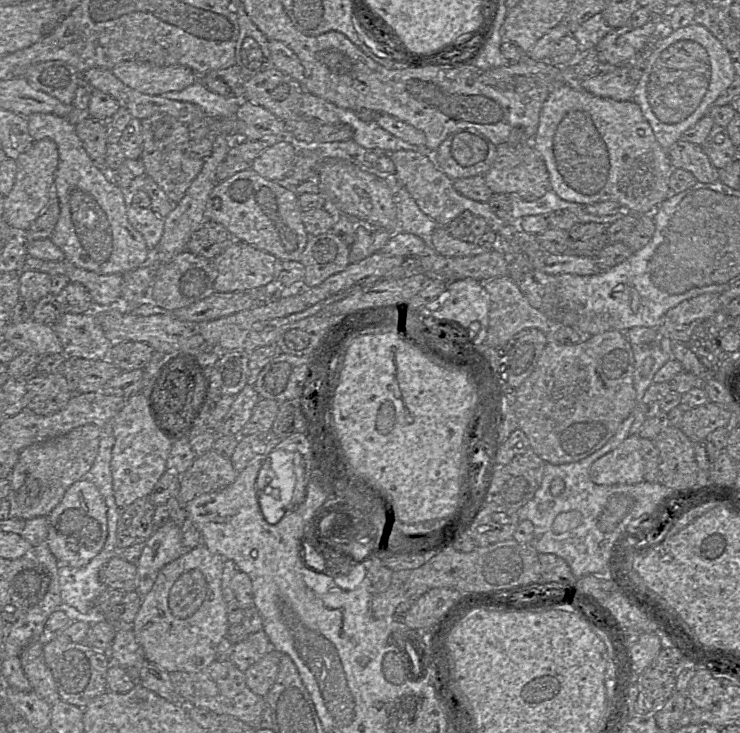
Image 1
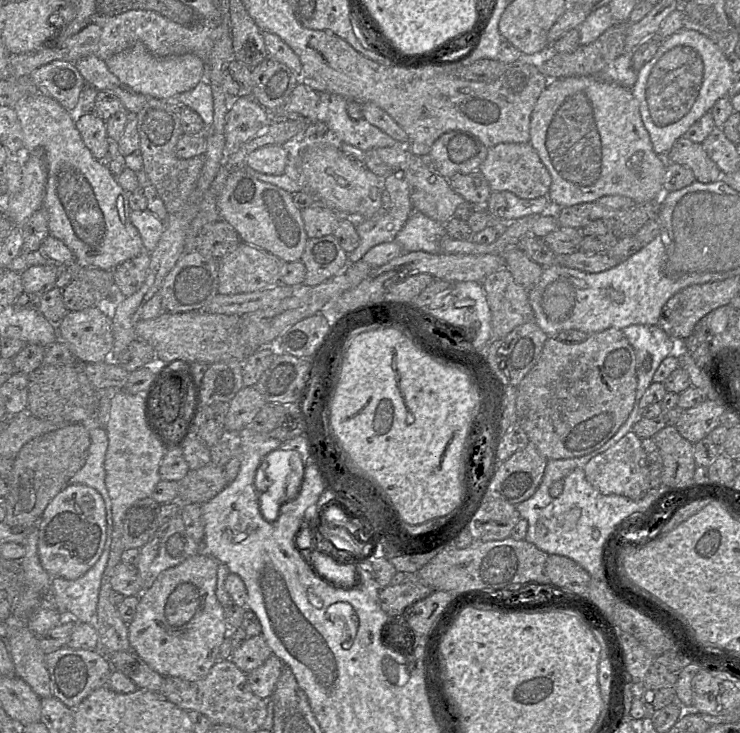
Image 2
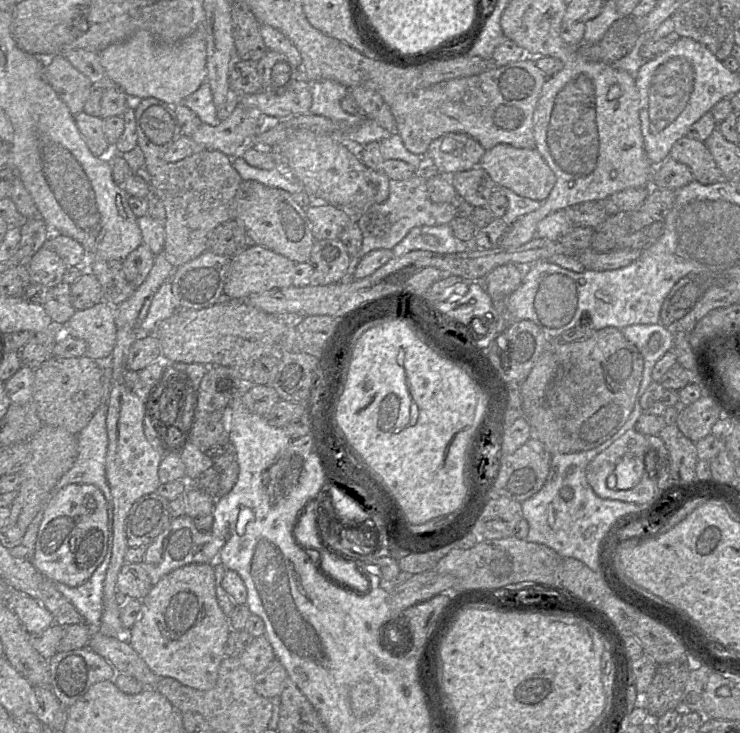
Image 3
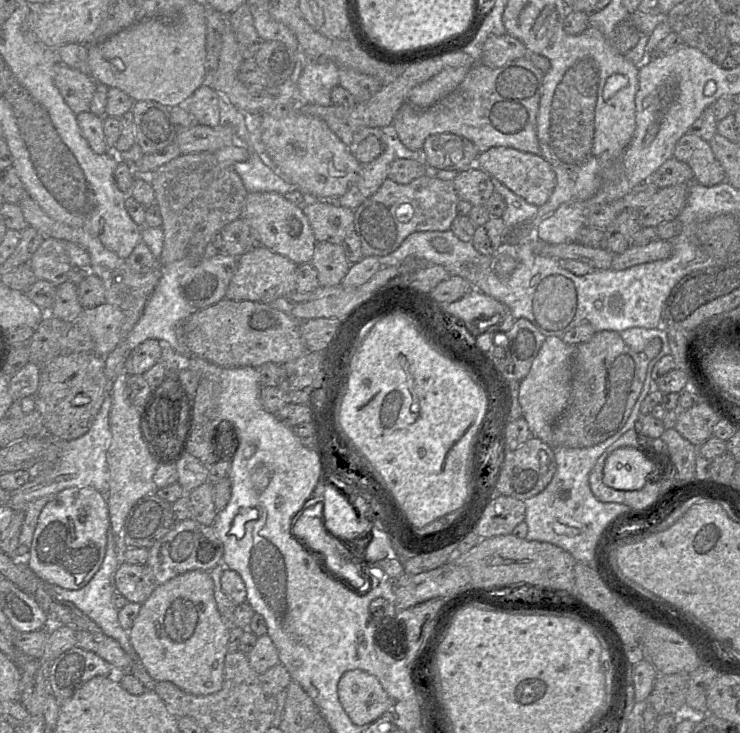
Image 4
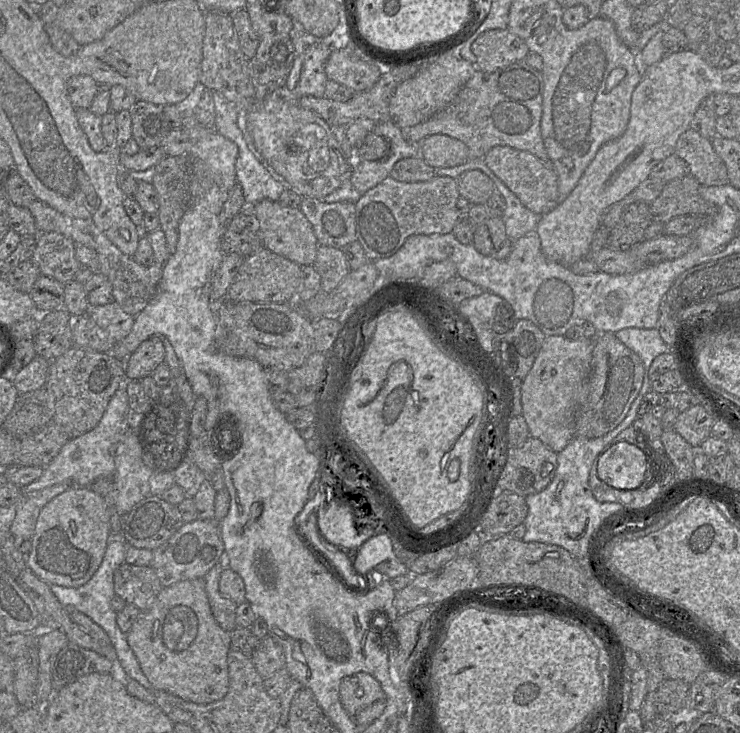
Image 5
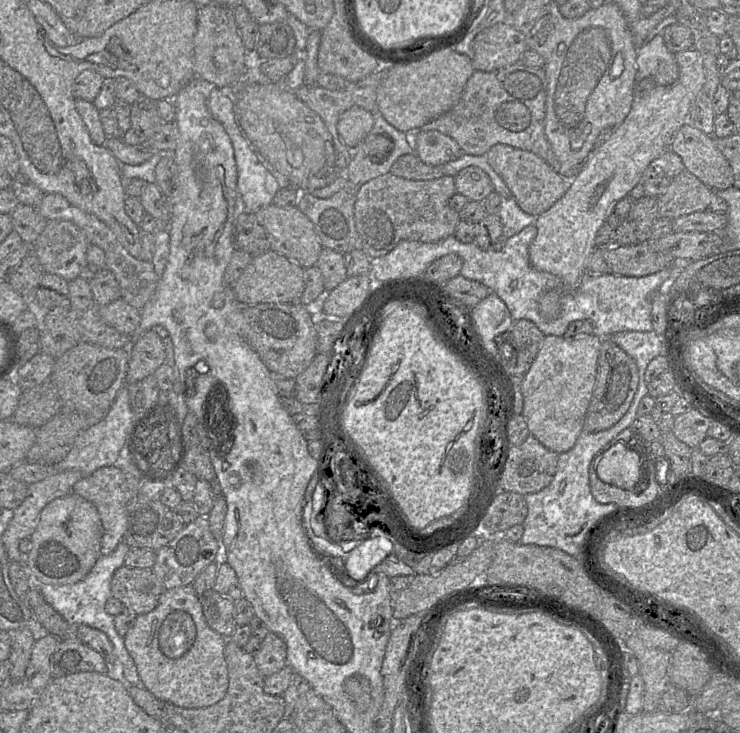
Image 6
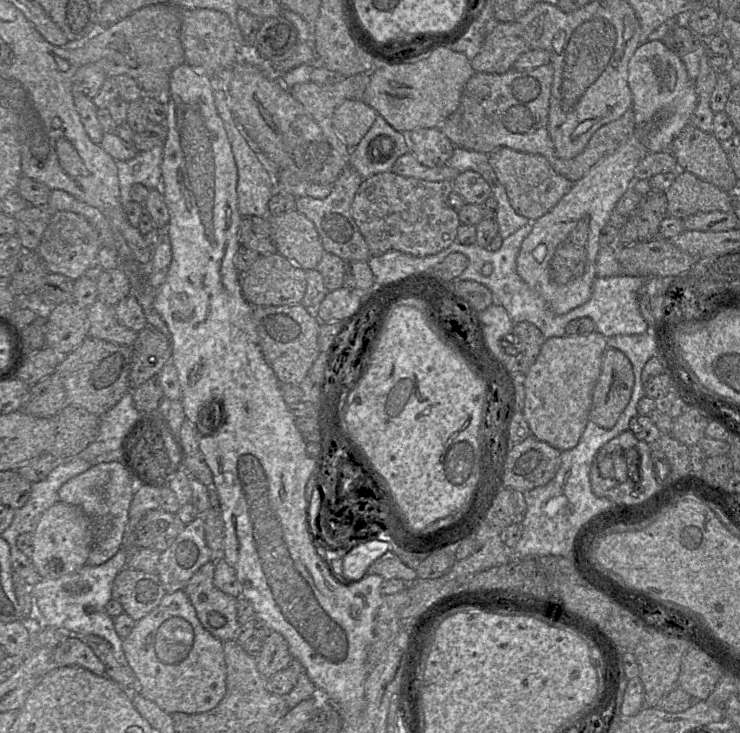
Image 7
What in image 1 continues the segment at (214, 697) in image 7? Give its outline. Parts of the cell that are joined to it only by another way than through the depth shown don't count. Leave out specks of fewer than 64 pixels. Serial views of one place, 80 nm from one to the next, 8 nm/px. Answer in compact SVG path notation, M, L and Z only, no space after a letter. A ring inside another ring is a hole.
M201 544L159 571L151 590L142 597L140 609L131 624L146 661L168 673L195 673L216 660L218 645L230 626L228 604L221 589L225 560Z

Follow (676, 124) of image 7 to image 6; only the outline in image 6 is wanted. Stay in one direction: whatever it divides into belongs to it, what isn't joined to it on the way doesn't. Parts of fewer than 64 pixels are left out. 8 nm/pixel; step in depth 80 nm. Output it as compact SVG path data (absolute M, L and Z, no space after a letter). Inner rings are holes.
M661 34L638 47L636 65L637 82L653 80L656 85L668 86L679 76L675 54L666 48Z

